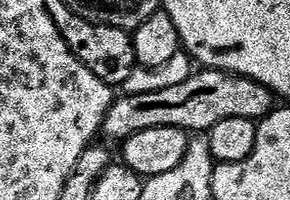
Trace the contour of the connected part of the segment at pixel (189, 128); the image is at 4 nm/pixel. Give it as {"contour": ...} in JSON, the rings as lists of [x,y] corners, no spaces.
{"contour":[[[196,70],[178,86],[167,87],[166,90],[151,91],[146,94],[117,95],[102,122],[100,131],[103,139],[117,140],[117,142],[129,140],[134,134],[138,134],[138,130],[154,130],[155,128],[181,128],[189,134],[206,134],[225,118],[250,118],[259,122],[273,111],[273,108],[274,97],[271,90],[250,78],[236,76],[232,72]]]}

